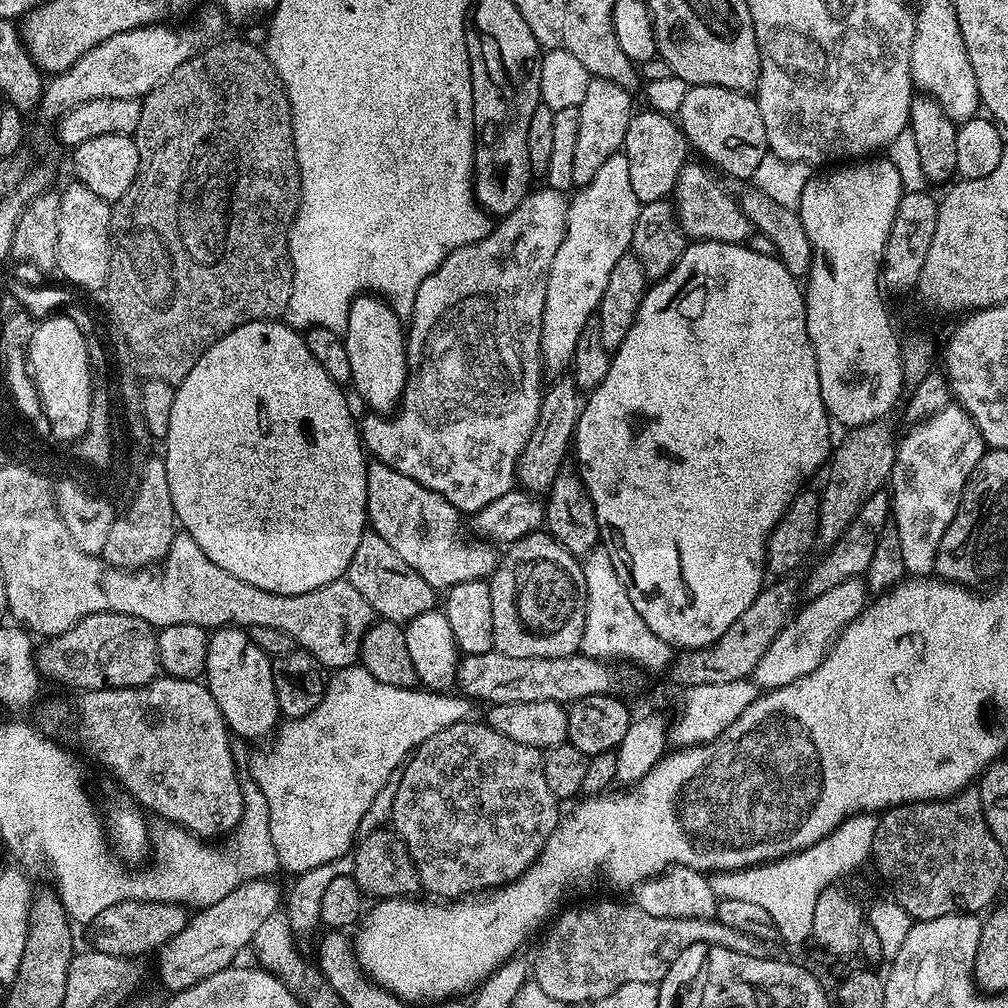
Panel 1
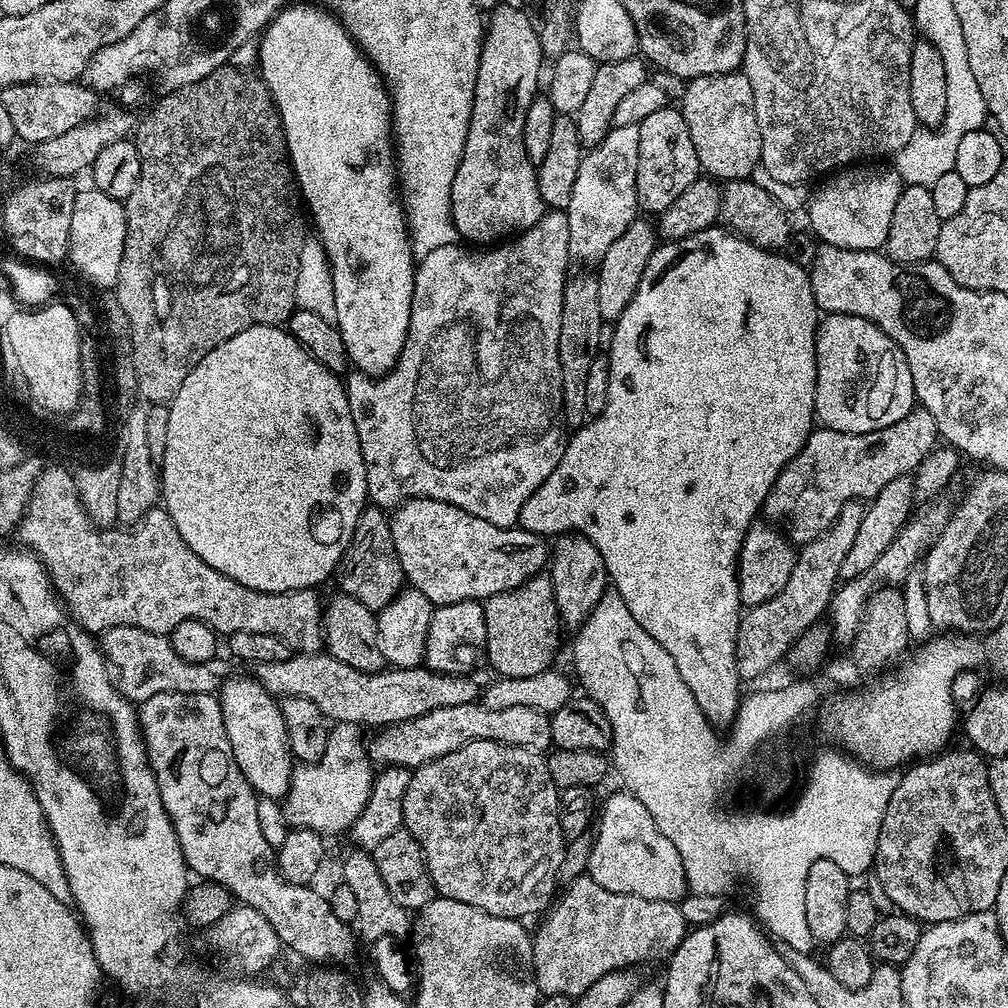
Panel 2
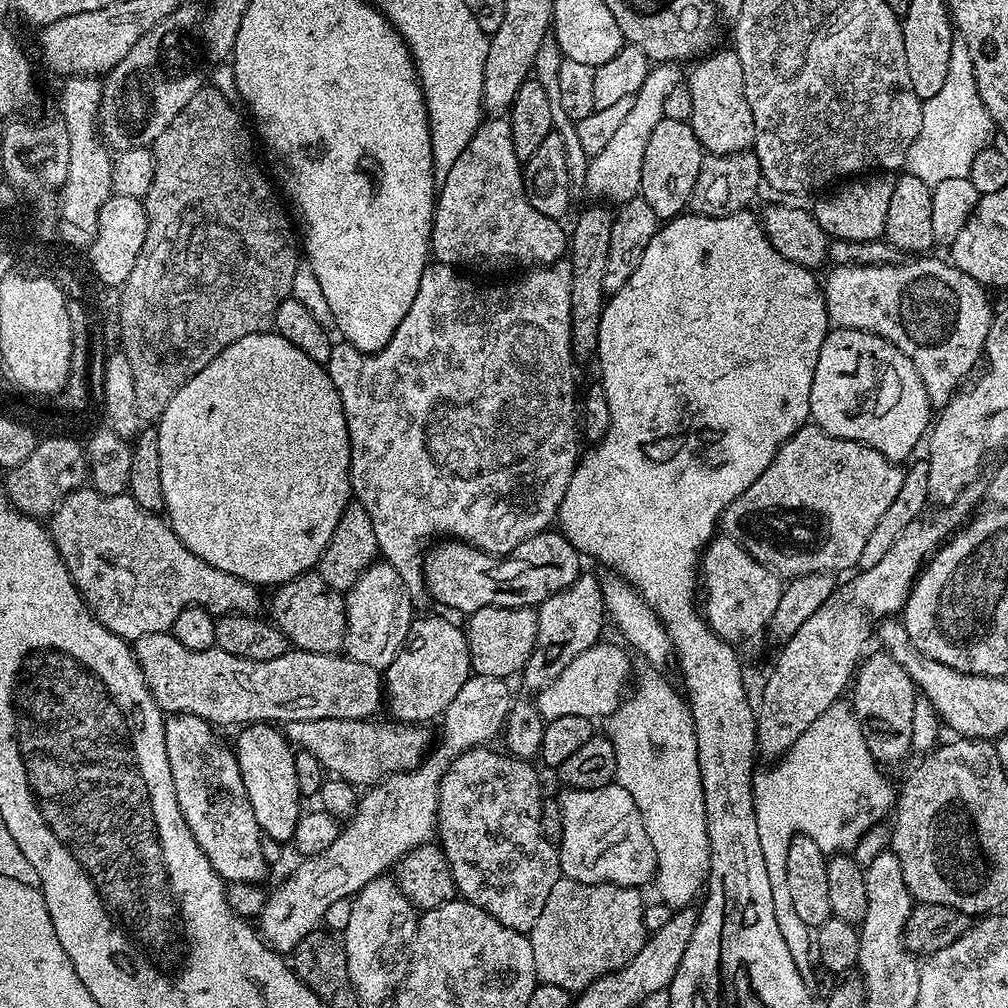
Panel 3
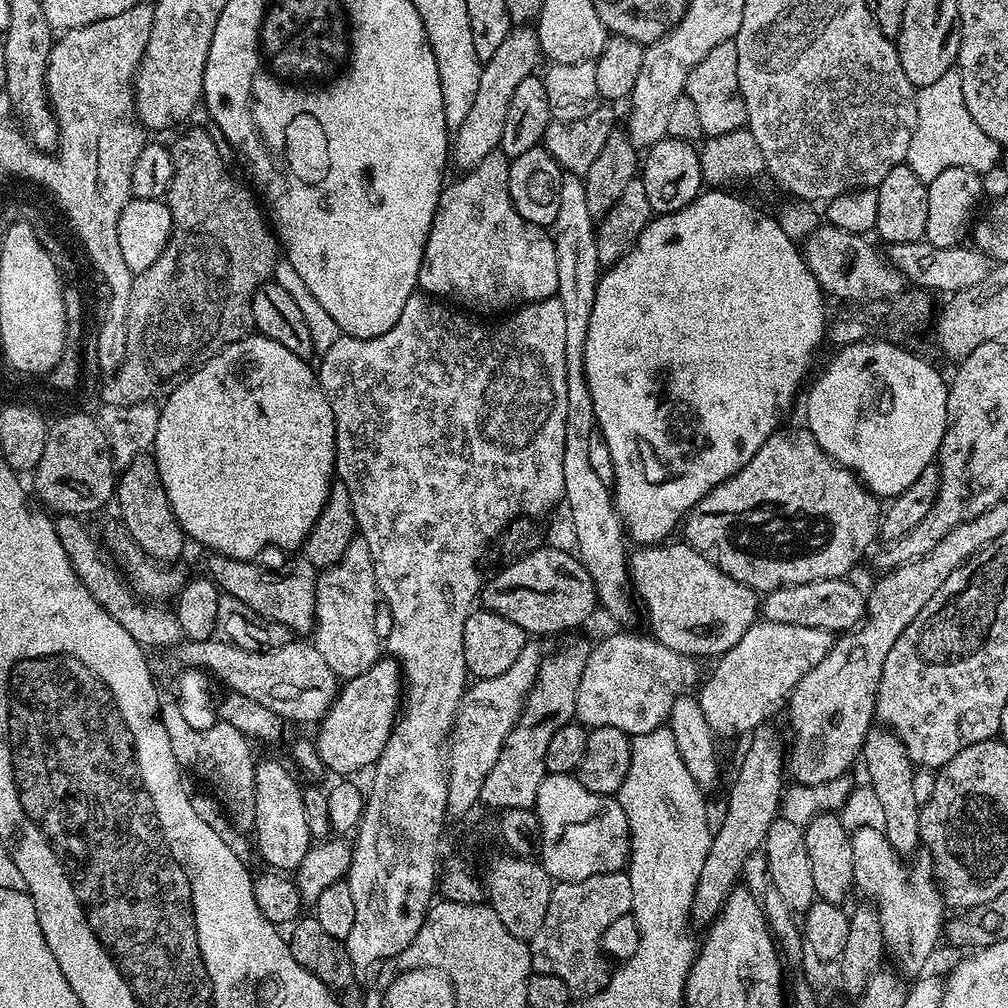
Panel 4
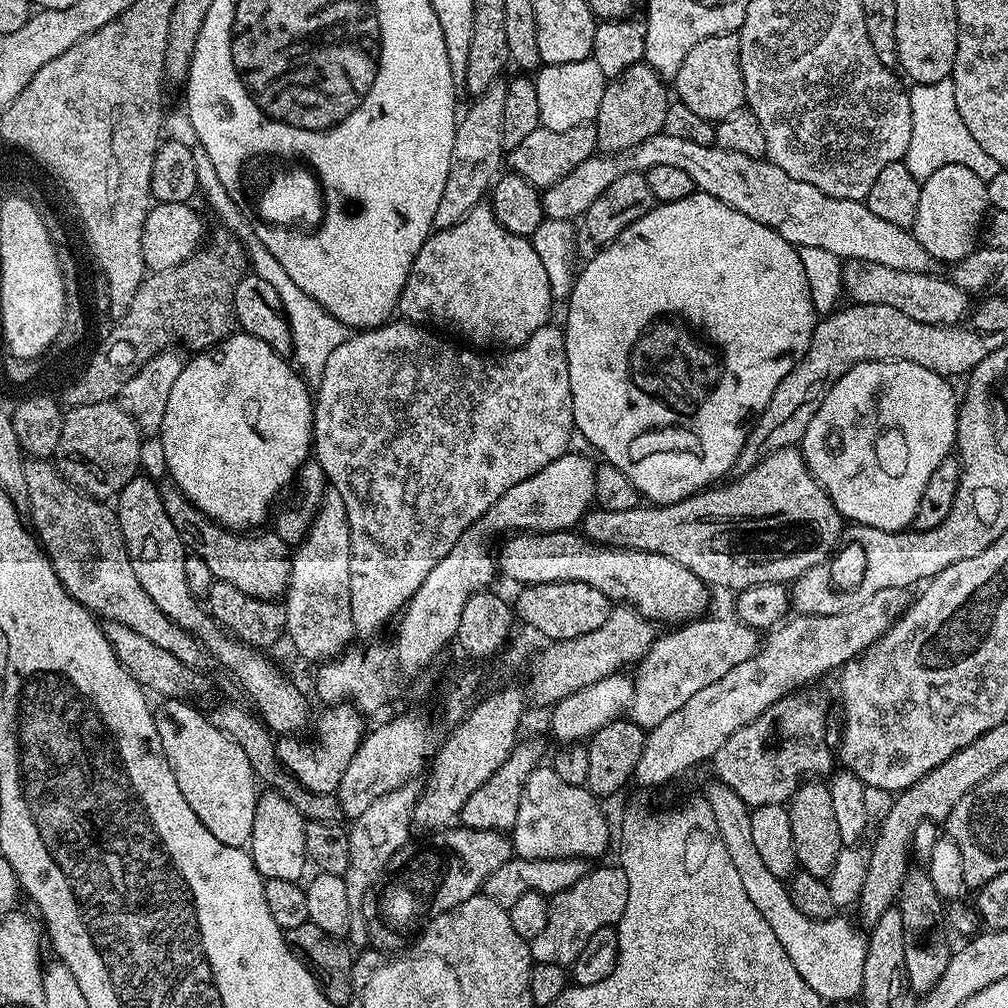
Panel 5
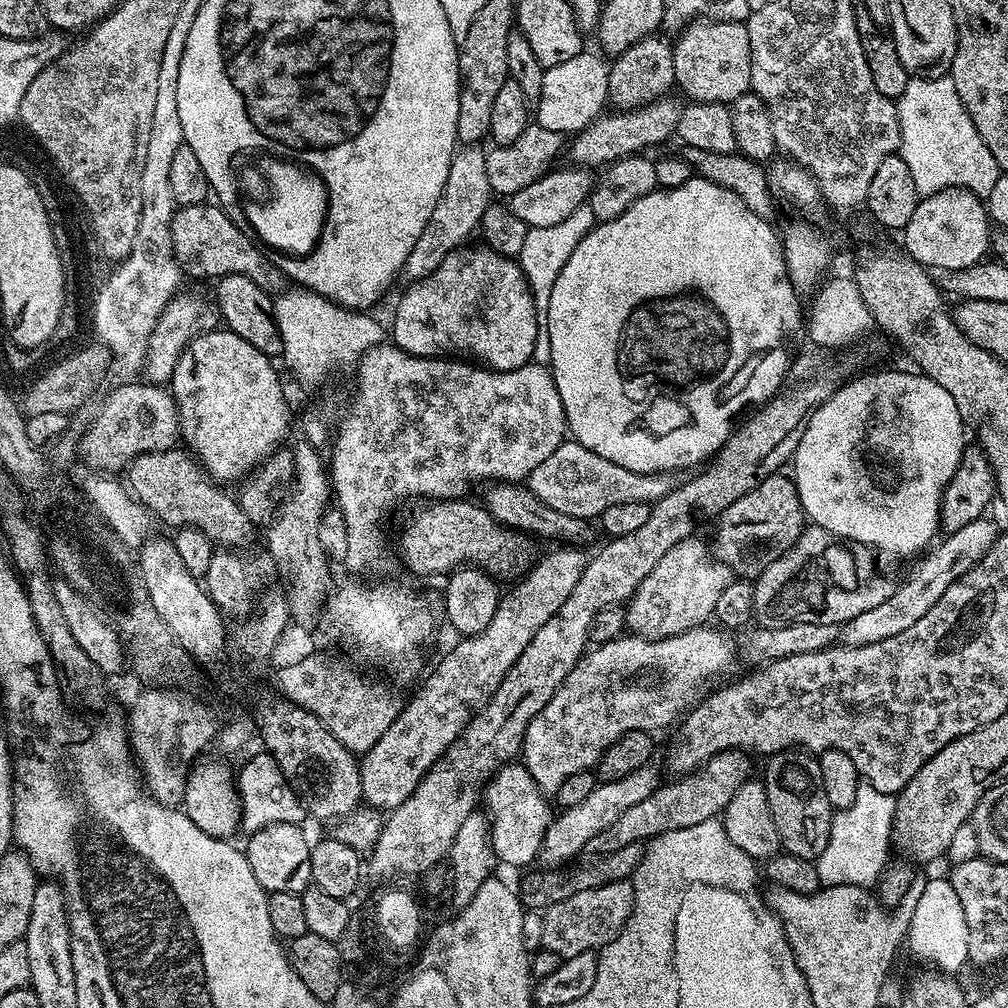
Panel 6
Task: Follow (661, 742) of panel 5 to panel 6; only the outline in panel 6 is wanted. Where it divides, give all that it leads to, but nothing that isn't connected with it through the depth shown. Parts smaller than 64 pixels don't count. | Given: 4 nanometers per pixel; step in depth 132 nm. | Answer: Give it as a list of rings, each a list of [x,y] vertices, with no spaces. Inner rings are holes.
[[[988,519],[975,520],[970,522],[970,526],[962,526],[962,530],[947,533],[943,537],[944,541],[941,539],[935,547],[925,551],[915,561],[917,564],[913,566],[912,573],[901,584],[897,583],[893,587],[886,602],[874,606],[874,610],[866,610],[866,614],[858,614],[858,618],[843,625],[843,643],[850,646],[870,646],[870,642],[882,642],[882,638],[894,638],[894,634],[910,630],[910,626],[914,626],[914,622],[918,622],[918,618],[922,618],[922,614],[926,614],[926,610],[930,610],[930,606],[934,606],[934,602],[938,602],[938,598],[946,594],[955,580],[962,578],[962,574],[969,572],[988,553],[998,535],[995,522]],[[652,762],[626,774],[626,778],[597,783],[596,788],[590,790],[590,795],[583,802],[578,802],[578,806],[570,806],[553,815],[540,843],[539,863],[544,863],[541,864],[544,866],[562,866],[575,861],[583,853],[586,842],[590,842],[590,838],[594,838],[598,830],[606,830],[606,826],[617,820],[629,806],[642,802],[642,798],[648,797],[657,786],[655,763]]]

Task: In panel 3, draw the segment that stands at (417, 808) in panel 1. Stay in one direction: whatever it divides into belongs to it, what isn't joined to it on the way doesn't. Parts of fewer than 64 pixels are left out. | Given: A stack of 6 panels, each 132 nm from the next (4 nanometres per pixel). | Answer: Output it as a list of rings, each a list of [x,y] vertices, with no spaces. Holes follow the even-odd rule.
[[[477,746],[457,756],[440,780],[436,811],[438,843],[450,862],[456,891],[469,904],[486,910],[502,926],[531,933],[554,882],[562,878],[560,854],[555,843],[543,836],[542,812],[546,793],[540,789],[535,763],[520,760],[507,751],[495,752],[492,746]]]

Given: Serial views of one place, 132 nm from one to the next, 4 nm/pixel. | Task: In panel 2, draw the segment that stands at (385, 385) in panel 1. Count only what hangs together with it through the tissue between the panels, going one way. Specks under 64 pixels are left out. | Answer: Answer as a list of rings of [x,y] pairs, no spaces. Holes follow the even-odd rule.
[[[293,4],[280,9],[276,16],[269,21],[259,37],[260,69],[258,75],[268,87],[276,111],[280,113],[280,125],[284,131],[284,144],[288,147],[288,163],[292,165],[292,175],[296,181],[299,195],[310,213],[310,220],[316,223],[318,242],[328,255],[328,267],[332,270],[334,282],[334,310],[336,311],[335,325],[340,329],[342,342],[346,342],[346,354],[349,365],[355,371],[364,372],[373,378],[385,376],[391,372],[402,354],[402,346],[406,342],[406,334],[410,326],[410,306],[414,298],[414,278],[416,277],[417,261],[412,255],[412,241],[408,239],[408,222],[404,219],[404,205],[398,191],[396,174],[396,157],[394,155],[394,137],[392,134],[392,98],[387,87],[380,78],[380,73],[368,57],[352,40],[352,35],[340,25],[340,19],[333,16],[327,8],[312,4]]]

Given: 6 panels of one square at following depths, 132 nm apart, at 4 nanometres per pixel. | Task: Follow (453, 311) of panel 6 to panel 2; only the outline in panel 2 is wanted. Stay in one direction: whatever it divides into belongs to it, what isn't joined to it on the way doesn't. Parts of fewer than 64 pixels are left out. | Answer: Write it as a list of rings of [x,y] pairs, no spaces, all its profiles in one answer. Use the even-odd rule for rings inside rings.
[[[502,2],[491,9],[484,29],[484,41],[480,47],[478,74],[472,99],[472,117],[468,137],[454,182],[450,186],[450,210],[452,224],[461,241],[472,246],[492,246],[505,238],[511,238],[534,226],[544,217],[546,206],[536,185],[536,165],[530,162],[526,146],[522,146],[522,126],[526,126],[526,110],[530,102],[541,91],[540,67],[546,64],[543,48],[540,46],[537,25],[520,8]]]

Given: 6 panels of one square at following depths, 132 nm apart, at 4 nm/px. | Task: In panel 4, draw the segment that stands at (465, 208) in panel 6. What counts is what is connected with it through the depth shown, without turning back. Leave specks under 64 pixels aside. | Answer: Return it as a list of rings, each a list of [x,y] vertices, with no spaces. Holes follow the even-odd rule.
[[[516,26],[508,33],[506,42],[498,46],[494,58],[483,61],[482,78],[478,78],[478,90],[474,103],[470,105],[470,114],[462,118],[462,126],[454,130],[454,143],[450,156],[460,170],[473,168],[486,154],[497,151],[500,147],[502,129],[506,127],[506,114],[510,111],[510,97],[514,89],[522,83],[522,78],[537,71],[536,63],[541,63],[540,43],[536,37],[535,27]]]

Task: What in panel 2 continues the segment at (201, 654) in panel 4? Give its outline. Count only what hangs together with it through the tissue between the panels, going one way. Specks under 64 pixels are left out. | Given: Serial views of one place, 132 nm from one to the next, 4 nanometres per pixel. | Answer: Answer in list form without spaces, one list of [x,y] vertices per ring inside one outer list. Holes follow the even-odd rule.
[[[114,626],[106,630],[98,640],[104,663],[110,669],[110,675],[116,689],[127,700],[139,702],[146,698],[154,698],[154,694],[177,692],[178,694],[215,693],[229,675],[230,669],[220,658],[210,662],[186,662],[174,650],[168,636],[155,636],[134,626]],[[293,654],[286,662],[259,665],[254,676],[271,696],[308,698],[329,721],[357,726],[369,724],[372,730],[416,719],[440,707],[462,706],[475,701],[482,692],[481,685],[476,685],[468,674],[433,672],[425,666],[363,672],[346,666],[346,662],[338,662],[331,654]]]

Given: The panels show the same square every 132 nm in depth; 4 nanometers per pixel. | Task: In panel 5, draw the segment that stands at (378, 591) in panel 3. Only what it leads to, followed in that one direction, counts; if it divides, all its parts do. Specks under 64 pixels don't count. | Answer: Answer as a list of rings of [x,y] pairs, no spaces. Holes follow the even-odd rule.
[[[329,486],[324,492],[324,501],[320,503],[310,530],[304,535],[304,541],[295,545],[291,553],[292,569],[288,579],[288,591],[282,600],[286,610],[287,639],[292,639],[297,654],[308,660],[327,662],[339,656],[353,643],[352,636],[357,635],[354,618],[350,614],[351,545],[346,502],[342,502],[342,494],[338,494],[336,488]]]

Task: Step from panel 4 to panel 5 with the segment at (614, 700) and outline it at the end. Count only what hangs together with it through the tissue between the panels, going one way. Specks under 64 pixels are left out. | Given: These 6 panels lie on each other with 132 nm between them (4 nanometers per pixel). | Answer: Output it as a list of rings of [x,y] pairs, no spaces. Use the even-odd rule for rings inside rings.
[[[697,618],[691,622],[673,627],[673,632],[659,635],[647,654],[635,665],[632,702],[628,710],[639,728],[650,730],[658,726],[678,710],[689,698],[694,698],[698,690],[714,686],[718,678],[730,674],[734,666],[746,662],[758,647],[757,629],[741,624],[735,618],[729,620],[708,620]]]

